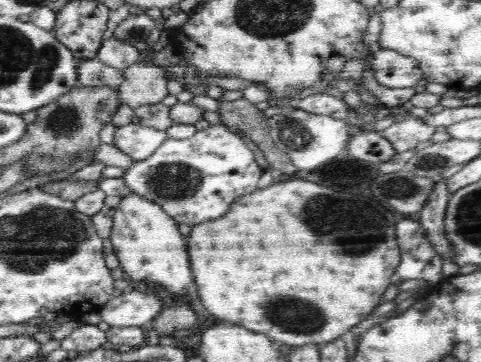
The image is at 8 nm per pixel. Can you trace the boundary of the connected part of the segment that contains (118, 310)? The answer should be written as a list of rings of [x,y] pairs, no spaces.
[[[128,289],[101,309],[101,320],[111,327],[144,326],[160,314],[164,302],[158,294]]]

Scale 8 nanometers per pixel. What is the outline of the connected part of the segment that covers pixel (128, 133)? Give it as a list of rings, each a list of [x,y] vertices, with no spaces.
[[[130,123],[117,127],[113,145],[134,161],[146,160],[166,139],[166,131]]]

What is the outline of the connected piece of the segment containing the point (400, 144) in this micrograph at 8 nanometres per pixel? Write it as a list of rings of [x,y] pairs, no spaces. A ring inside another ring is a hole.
[[[412,116],[392,123],[381,134],[390,141],[396,152],[406,152],[415,150],[420,142],[428,142],[434,136],[434,132],[435,126],[430,126],[426,121]]]

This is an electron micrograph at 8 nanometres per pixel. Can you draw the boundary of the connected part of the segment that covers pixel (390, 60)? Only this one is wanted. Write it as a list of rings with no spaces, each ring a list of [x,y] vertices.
[[[381,48],[371,65],[374,78],[386,88],[412,88],[423,78],[417,62],[392,49]]]

